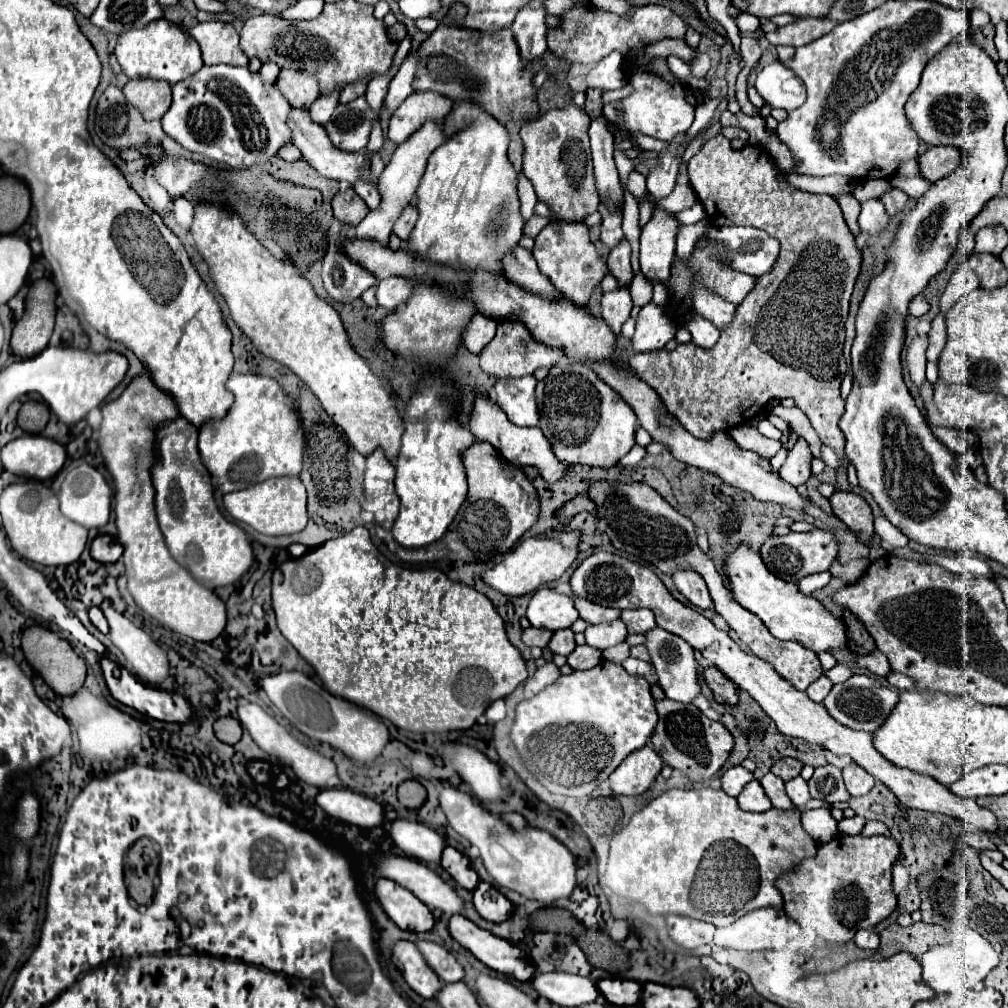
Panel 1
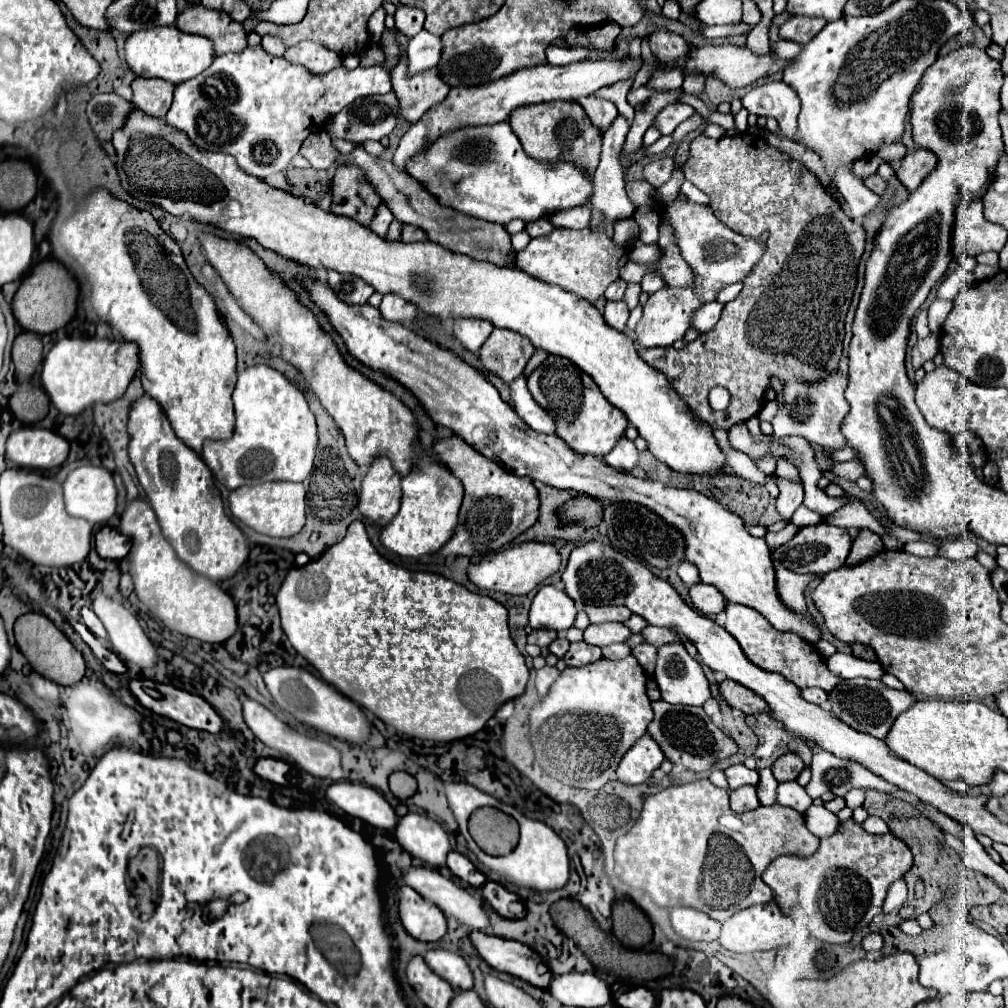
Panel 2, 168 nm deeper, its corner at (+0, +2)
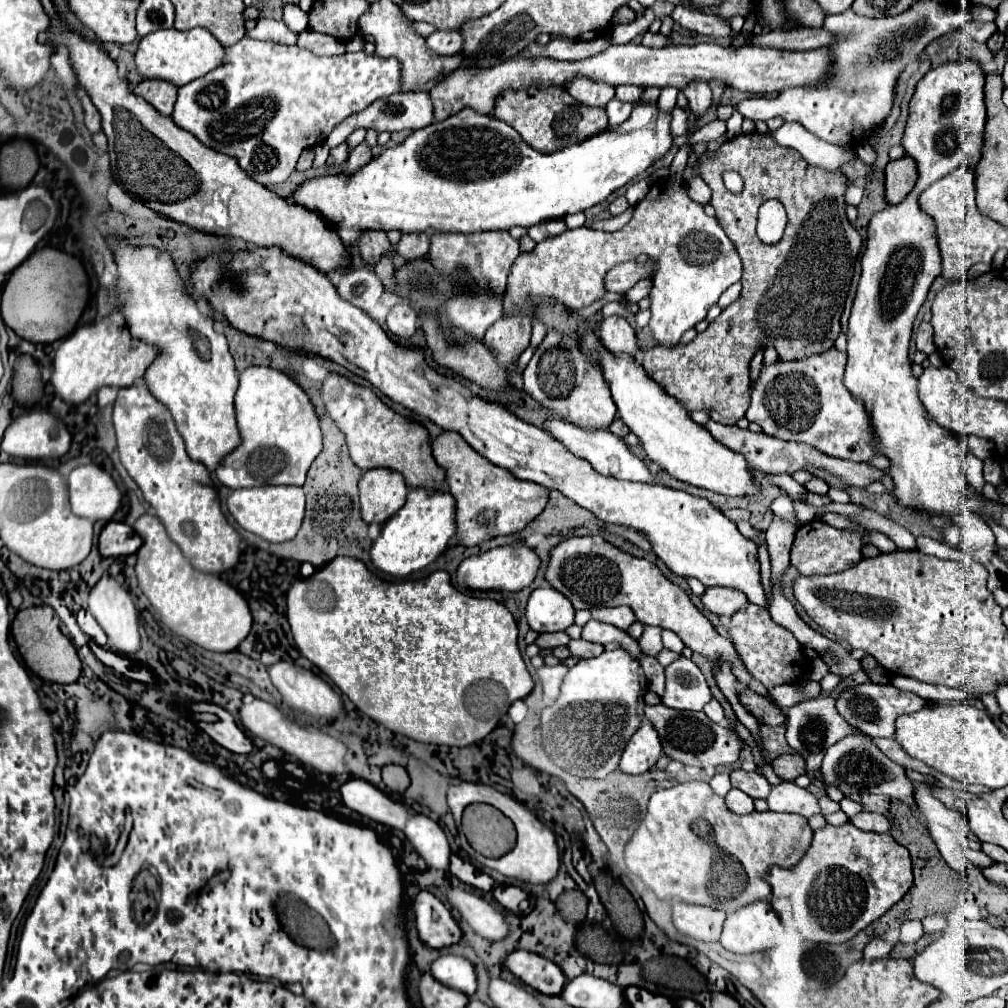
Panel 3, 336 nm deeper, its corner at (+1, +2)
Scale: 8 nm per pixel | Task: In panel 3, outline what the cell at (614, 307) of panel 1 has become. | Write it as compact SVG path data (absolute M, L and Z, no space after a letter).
M611 315L605 317L603 323L599 325L599 339L603 341L603 345L613 351L613 353L629 353L635 355L637 353L637 345L635 345L635 331L633 327L627 323L625 317L621 315Z

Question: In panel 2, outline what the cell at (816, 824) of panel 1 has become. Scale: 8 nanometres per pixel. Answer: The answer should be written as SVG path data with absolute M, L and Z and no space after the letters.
M816 805L808 807L808 811L804 813L804 819L806 819L808 829L820 839L834 835L840 823L834 813L830 813L826 807L816 807Z

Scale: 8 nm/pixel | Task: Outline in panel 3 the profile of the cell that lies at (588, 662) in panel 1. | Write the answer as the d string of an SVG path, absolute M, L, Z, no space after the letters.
M577 639L577 641L569 641L569 651L573 657L577 659L587 659L587 657L597 657L603 651L603 645L599 643L589 643L585 639Z

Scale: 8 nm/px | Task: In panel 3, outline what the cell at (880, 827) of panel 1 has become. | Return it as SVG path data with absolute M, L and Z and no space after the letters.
M861 811L851 821L853 821L855 827L859 827L863 831L875 831L875 833L887 833L889 831L889 821L883 815L879 815L879 813Z

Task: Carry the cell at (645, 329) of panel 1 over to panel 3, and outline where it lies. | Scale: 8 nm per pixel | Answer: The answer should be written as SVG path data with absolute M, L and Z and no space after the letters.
M661 179L661 181L655 181L651 185L651 191L647 193L647 197L637 203L631 221L623 229L619 229L615 233L607 233L607 231L593 231L589 227L579 227L579 229L571 229L557 237L549 237L549 239L537 243L531 253L521 253L515 259L509 279L507 279L507 301L505 303L509 309L505 309L505 313L509 313L511 307L519 301L527 301L527 303L543 301L547 297L553 297L571 309L589 307L589 305L593 305L593 301L601 301L601 293L607 293L607 289L605 289L607 271L623 261L637 259L641 253L659 261L659 269L653 277L653 289L649 295L649 299L651 299L649 329L653 333L655 343L663 345L663 347L677 345L681 335L687 329L695 327L699 321L705 319L709 307L717 303L721 293L729 285L733 285L741 279L741 257L739 257L735 245L731 243L731 239L725 235L725 231L717 223L717 219L709 217L703 211L703 207L687 195L683 183Z

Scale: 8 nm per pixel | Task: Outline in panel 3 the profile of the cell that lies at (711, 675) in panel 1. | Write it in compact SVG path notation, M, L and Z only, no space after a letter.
M741 689L739 701L759 723L765 723L765 725L783 725L785 723L781 709L775 703L771 703L767 697L763 697L751 689Z

